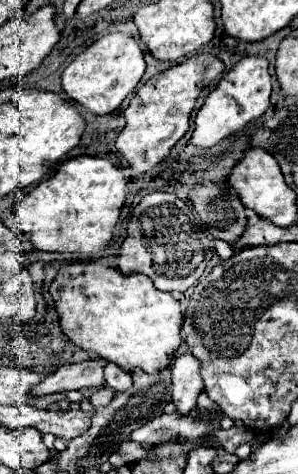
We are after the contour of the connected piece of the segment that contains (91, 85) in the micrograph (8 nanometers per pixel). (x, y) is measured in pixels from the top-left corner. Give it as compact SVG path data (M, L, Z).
M108 33L82 51L62 73L64 91L96 115L112 113L134 91L144 75L144 49L130 33Z

